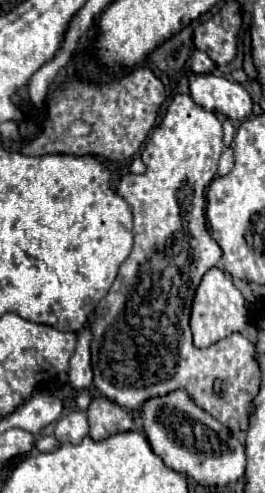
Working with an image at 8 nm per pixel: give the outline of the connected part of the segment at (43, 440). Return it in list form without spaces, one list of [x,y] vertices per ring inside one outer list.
[[[41,435],[41,437],[37,439],[37,449],[43,451],[43,453],[53,451],[53,449],[57,449],[57,447],[59,447],[59,441],[57,441],[53,435]]]

